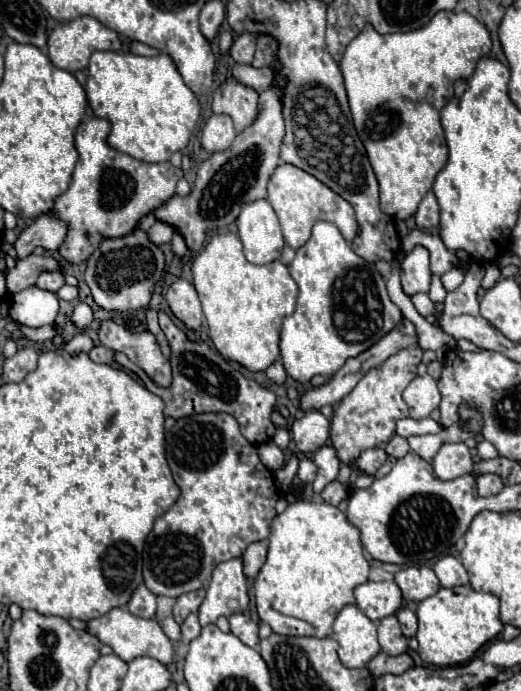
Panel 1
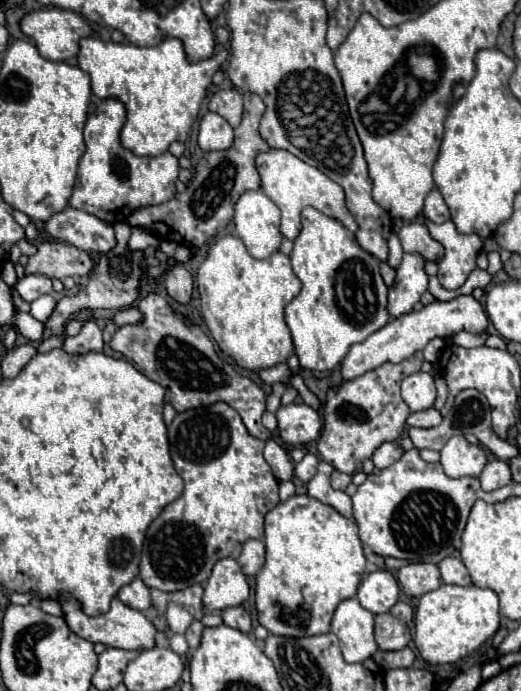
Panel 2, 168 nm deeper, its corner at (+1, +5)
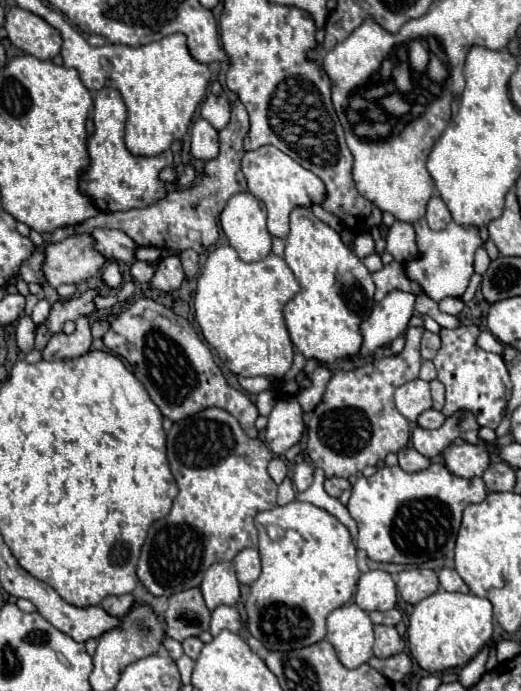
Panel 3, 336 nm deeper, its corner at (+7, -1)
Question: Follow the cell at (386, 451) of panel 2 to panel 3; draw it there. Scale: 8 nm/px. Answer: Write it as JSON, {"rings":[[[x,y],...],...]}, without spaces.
{"rings":[[[412,445],[404,447],[404,451],[398,453],[398,461],[400,461],[400,467],[402,467],[404,471],[408,471],[408,473],[424,471],[424,469],[428,469],[430,463],[432,463],[428,457],[420,455]]]}

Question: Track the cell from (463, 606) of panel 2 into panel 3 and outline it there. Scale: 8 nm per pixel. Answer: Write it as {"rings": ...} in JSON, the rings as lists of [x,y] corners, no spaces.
{"rings":[[[436,591],[414,605],[408,623],[408,647],[418,665],[442,673],[466,665],[492,637],[492,603],[478,595]]]}

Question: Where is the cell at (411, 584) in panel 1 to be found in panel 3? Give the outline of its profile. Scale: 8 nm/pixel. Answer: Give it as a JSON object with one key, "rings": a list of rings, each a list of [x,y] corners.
{"rings":[[[406,569],[398,573],[396,585],[406,603],[418,603],[438,591],[438,575],[432,569]]]}

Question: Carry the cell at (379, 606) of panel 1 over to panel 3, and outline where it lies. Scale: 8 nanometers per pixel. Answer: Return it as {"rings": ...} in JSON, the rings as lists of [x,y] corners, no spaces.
{"rings":[[[368,571],[360,575],[356,589],[356,605],[370,611],[388,611],[396,605],[396,583],[386,571]]]}

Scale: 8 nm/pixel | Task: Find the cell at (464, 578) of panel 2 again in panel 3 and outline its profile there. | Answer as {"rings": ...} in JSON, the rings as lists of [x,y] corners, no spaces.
{"rings":[[[442,569],[438,573],[438,579],[440,579],[440,587],[444,591],[458,591],[458,593],[468,593],[468,585],[462,581],[462,577],[454,571],[454,569]]]}

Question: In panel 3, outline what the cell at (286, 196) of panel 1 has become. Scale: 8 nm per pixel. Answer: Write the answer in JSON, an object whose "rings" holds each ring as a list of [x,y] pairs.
{"rings":[[[264,145],[256,151],[246,151],[242,157],[242,173],[248,181],[248,191],[266,205],[268,231],[274,237],[284,239],[288,235],[288,215],[294,207],[310,207],[312,203],[320,205],[326,195],[324,183],[312,171],[304,169],[300,163],[272,145]]]}

